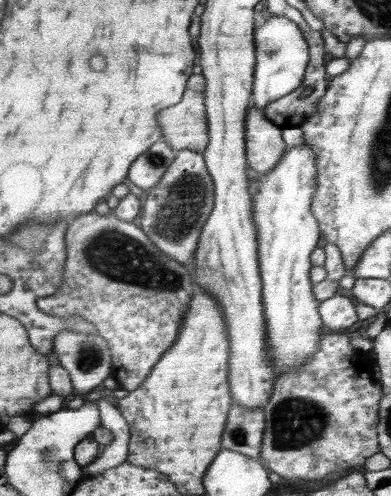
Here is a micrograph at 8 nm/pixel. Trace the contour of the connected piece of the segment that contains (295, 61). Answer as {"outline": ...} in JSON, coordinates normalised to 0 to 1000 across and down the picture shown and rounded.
{"outline":[[[691,32],[647,65],[655,129],[637,198],[639,216],[675,216],[770,171],[790,123],[790,97],[765,52],[739,36]]]}

